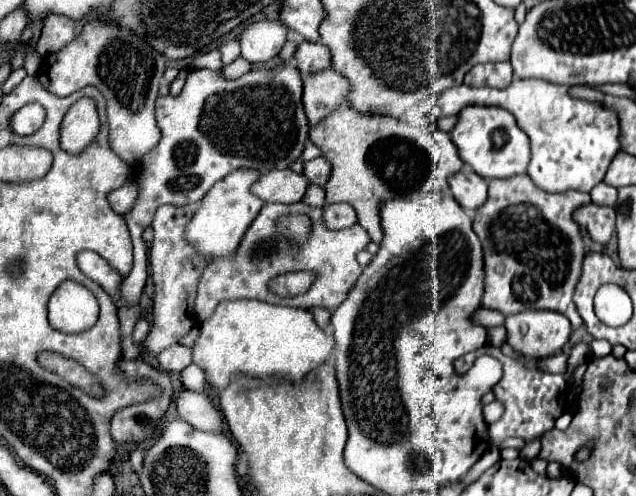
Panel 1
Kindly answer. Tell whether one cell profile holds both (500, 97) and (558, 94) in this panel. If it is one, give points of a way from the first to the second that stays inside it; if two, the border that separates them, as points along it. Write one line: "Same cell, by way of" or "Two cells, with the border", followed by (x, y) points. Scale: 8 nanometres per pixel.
Same cell, by way of (509, 104)

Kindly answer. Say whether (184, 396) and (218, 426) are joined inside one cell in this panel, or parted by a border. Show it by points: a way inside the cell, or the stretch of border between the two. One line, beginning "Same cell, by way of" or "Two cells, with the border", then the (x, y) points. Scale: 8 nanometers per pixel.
Same cell, by way of (203, 407)

